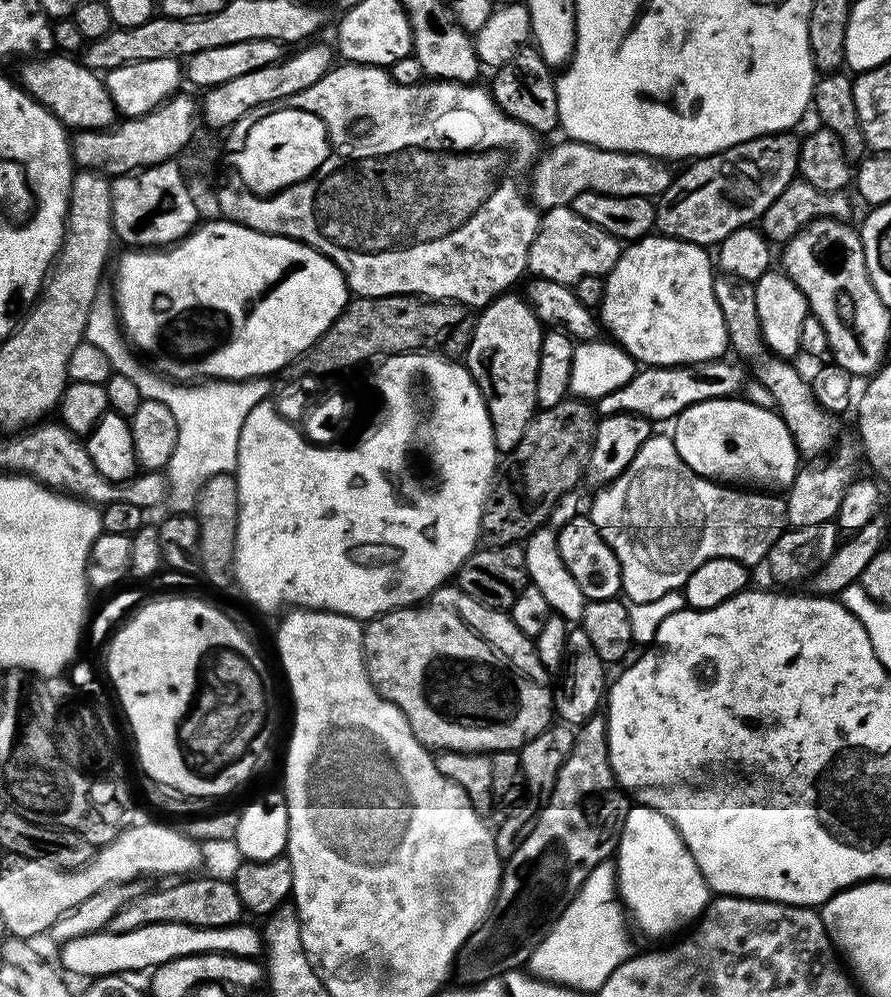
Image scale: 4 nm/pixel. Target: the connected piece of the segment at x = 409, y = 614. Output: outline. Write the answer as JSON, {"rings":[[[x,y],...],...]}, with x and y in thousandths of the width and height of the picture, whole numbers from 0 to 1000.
{"rings":[[[476,604],[470,608],[444,610],[441,614],[433,614],[430,618],[423,618],[421,622],[412,623],[411,629],[407,631],[409,667],[413,670],[413,679],[418,681],[418,687],[422,689],[423,694],[431,699],[434,705],[447,708],[447,712],[451,712],[451,716],[456,720],[456,724],[460,728],[462,735],[481,752],[556,756],[558,754],[572,754],[587,750],[589,744],[598,742],[604,736],[608,736],[608,732],[613,732],[621,725],[622,707],[620,705],[620,694],[614,689],[602,687],[599,683],[593,682],[589,678],[576,676],[571,673],[559,661],[551,647],[540,641],[530,631],[525,630],[523,623],[502,605],[485,605]]]}

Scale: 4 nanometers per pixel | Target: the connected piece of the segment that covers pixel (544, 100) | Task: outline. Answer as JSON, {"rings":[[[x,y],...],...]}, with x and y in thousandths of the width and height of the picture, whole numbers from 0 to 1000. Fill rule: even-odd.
{"rings":[[[599,46],[584,48],[577,58],[556,69],[553,76],[557,77],[553,78],[552,84],[550,83],[552,97],[569,116],[586,122],[586,126],[603,134],[625,131],[629,128],[622,72]]]}

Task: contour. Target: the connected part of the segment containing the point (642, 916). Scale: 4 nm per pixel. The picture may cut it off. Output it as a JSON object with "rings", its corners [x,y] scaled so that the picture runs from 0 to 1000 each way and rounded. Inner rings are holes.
{"rings":[[[722,808],[706,809],[689,866],[691,890],[699,910],[708,926],[714,926],[727,939],[750,939],[762,931],[771,932],[780,928],[795,910],[796,889],[761,832],[742,814]]]}

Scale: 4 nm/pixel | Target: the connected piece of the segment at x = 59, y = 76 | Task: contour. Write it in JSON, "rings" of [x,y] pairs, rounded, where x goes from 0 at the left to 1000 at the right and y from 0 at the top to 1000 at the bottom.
{"rings":[[[58,54],[45,61],[28,64],[31,65],[26,68],[22,81],[27,90],[73,127],[86,131],[118,131],[129,123],[128,118],[131,119],[132,113],[116,79],[86,59],[74,54]]]}

